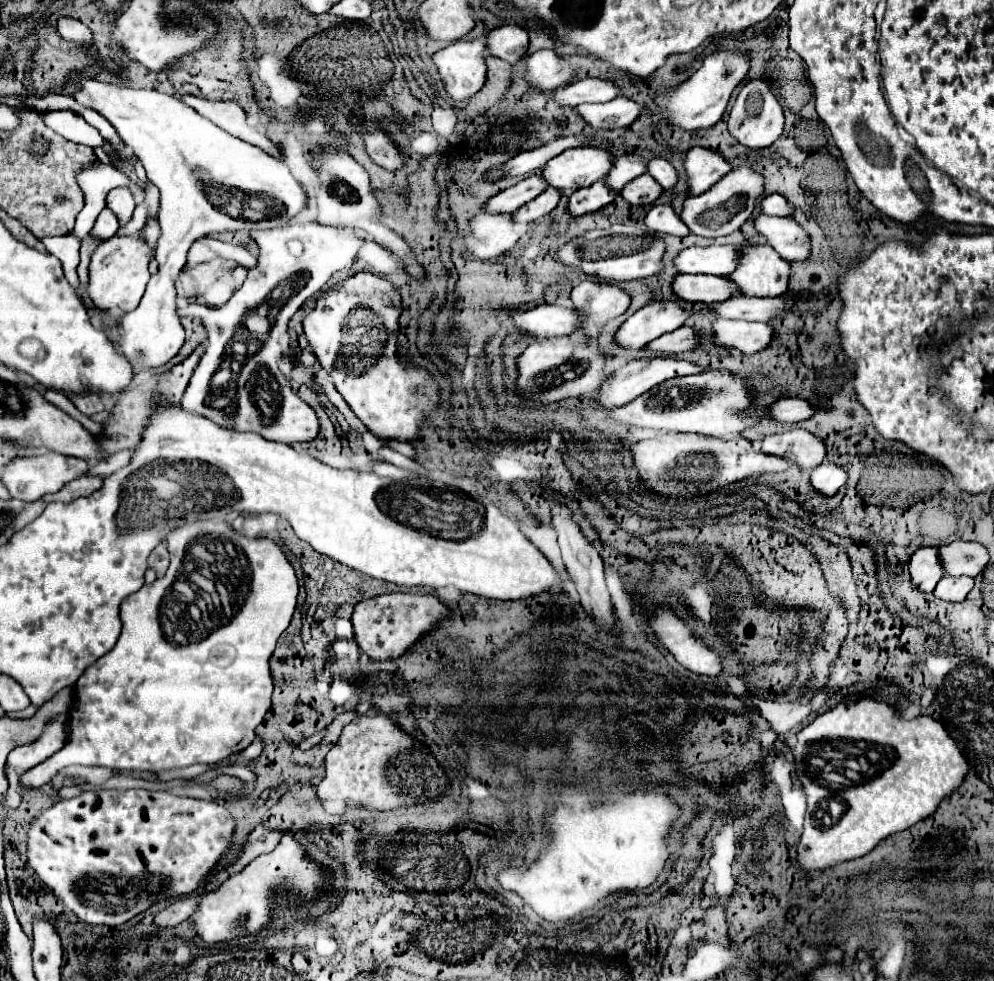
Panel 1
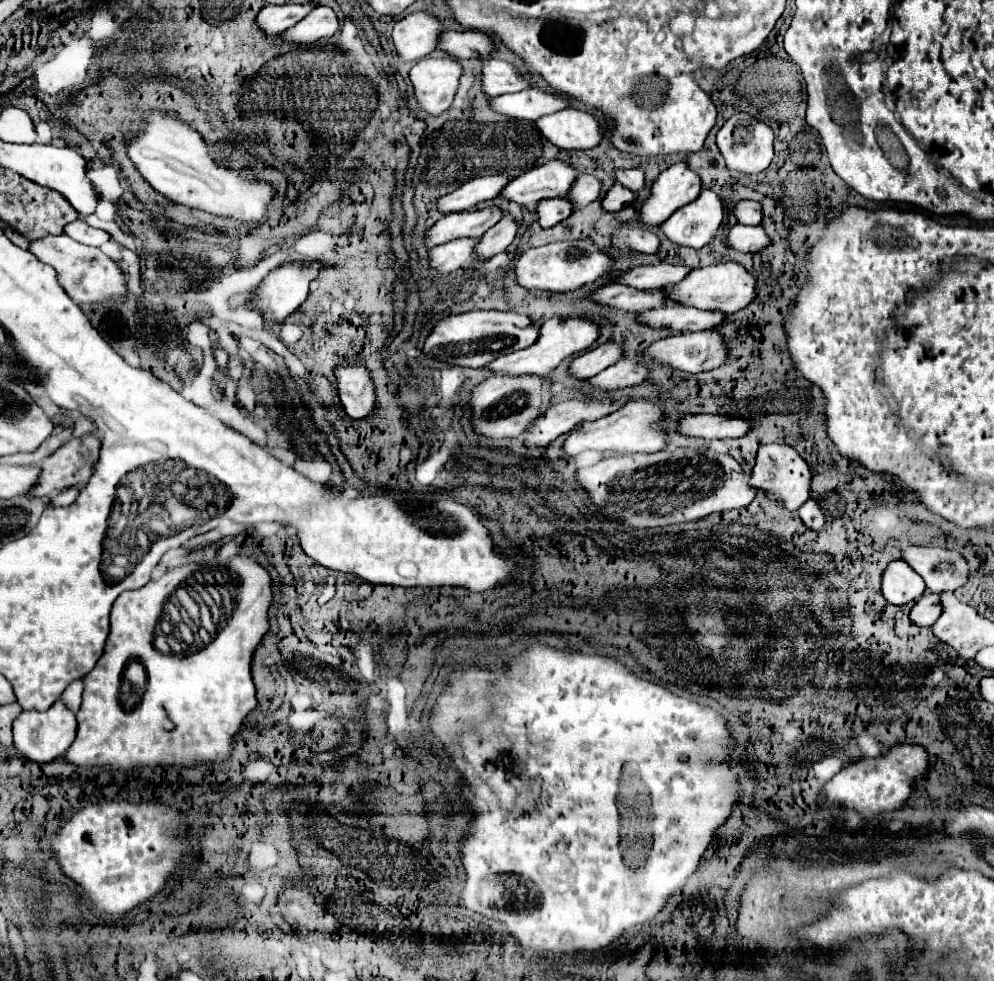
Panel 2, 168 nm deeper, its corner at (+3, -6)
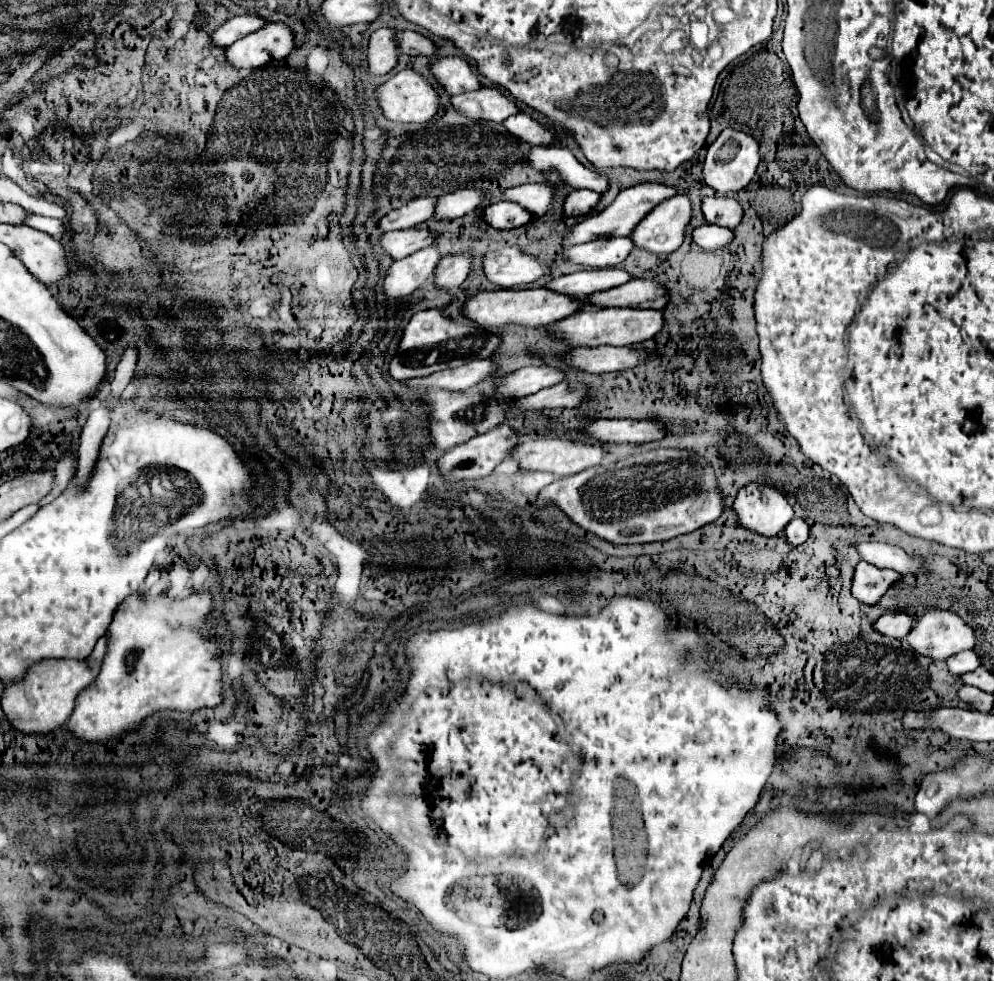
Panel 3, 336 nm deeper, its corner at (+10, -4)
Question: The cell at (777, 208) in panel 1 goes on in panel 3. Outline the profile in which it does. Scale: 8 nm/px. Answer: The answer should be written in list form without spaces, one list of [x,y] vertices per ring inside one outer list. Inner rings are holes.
[[[701,198],[701,212],[709,224],[735,228],[743,218],[743,208],[733,198]]]

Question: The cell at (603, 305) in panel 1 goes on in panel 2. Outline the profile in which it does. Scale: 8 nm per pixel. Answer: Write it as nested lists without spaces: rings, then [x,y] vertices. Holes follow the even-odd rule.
[[[554,316],[550,320],[546,320],[540,328],[540,338],[534,346],[530,348],[524,348],[524,350],[518,350],[518,352],[512,352],[512,354],[504,354],[504,356],[498,356],[498,360],[490,362],[490,368],[492,372],[508,372],[508,374],[548,374],[552,372],[554,368],[558,368],[562,364],[562,360],[566,360],[568,356],[572,354],[578,354],[578,352],[584,352],[586,348],[590,348],[600,336],[600,326],[594,322],[594,320],[588,320],[586,316]]]

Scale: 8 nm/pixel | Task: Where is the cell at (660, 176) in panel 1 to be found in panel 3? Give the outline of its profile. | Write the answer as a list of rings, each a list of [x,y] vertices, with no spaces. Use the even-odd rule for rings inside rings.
[[[533,146],[527,154],[527,162],[533,170],[539,170],[539,172],[557,170],[561,176],[561,182],[575,190],[587,188],[593,192],[605,192],[609,188],[609,180],[603,174],[585,168],[567,148]]]

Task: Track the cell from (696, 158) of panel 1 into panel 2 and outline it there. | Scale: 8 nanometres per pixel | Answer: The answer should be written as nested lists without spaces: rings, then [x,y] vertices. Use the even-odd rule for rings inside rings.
[[[676,162],[652,184],[652,194],[642,208],[642,220],[646,224],[662,224],[674,210],[698,198],[700,190],[700,176],[686,162]]]

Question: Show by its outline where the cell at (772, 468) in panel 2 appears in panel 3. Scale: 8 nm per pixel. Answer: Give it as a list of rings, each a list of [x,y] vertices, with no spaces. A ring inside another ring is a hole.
[[[751,482],[741,488],[733,510],[741,528],[765,538],[777,536],[793,520],[793,508],[785,496],[763,482]]]

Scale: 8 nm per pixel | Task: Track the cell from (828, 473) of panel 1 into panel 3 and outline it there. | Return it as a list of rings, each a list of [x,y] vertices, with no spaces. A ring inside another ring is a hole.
[[[793,518],[793,522],[785,528],[785,540],[789,546],[799,546],[807,540],[809,526],[801,518]]]

